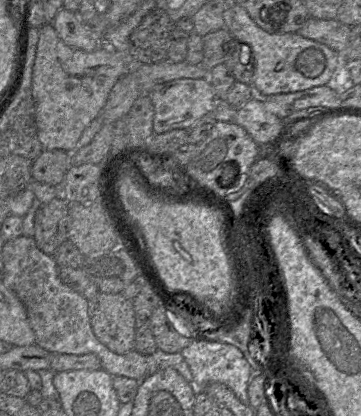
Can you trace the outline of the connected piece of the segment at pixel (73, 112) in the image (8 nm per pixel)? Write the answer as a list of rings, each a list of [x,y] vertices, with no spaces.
[[[52,23],[40,28],[32,74],[37,135],[44,150],[72,153],[85,128],[99,118],[111,89],[125,74],[142,65],[126,53],[118,53],[104,45],[86,52],[66,45]]]

